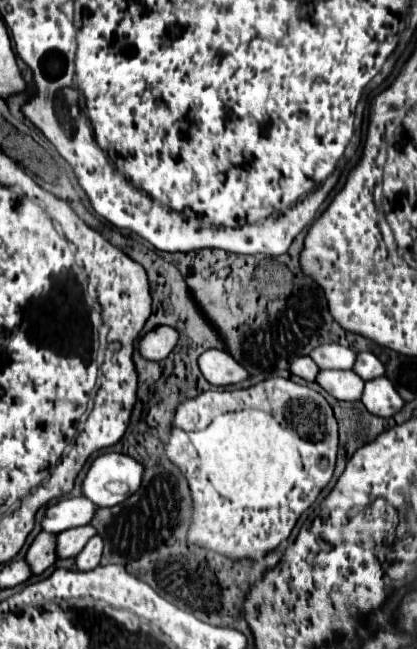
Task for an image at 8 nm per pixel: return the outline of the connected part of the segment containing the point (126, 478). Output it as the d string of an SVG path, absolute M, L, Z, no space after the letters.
M107 452L93 460L81 492L95 506L111 508L121 504L141 484L141 464L135 464L131 456Z

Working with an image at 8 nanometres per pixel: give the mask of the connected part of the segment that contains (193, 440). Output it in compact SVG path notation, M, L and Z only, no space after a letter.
M271 375L249 388L209 390L183 400L171 422L165 456L177 464L189 484L193 510L189 542L223 554L233 562L245 558L261 560L291 536L299 516L331 482L337 456L337 422L319 392Z

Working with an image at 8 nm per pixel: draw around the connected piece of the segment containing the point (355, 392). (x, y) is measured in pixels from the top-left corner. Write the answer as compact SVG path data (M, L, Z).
M319 370L315 382L337 400L359 400L363 380L353 370Z

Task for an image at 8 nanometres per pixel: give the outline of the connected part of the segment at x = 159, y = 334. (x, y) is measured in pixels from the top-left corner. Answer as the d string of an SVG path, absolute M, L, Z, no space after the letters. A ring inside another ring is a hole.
M159 326L151 332L147 332L139 340L139 354L151 362L165 360L165 356L169 356L169 352L173 350L175 344L177 344L177 330L167 328L167 326Z

